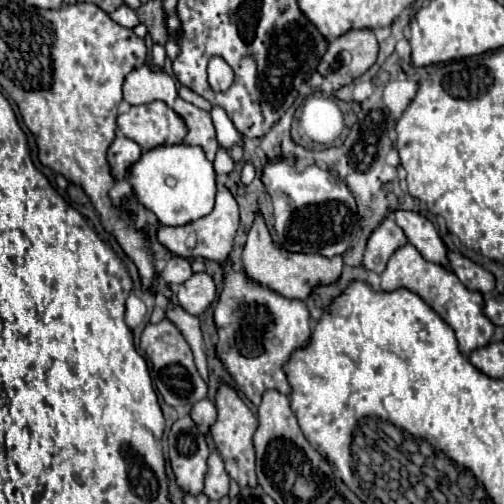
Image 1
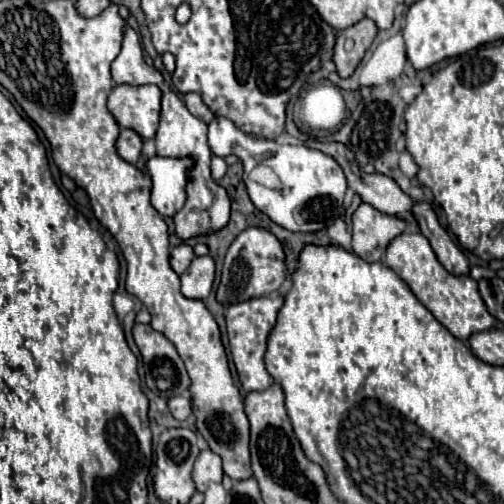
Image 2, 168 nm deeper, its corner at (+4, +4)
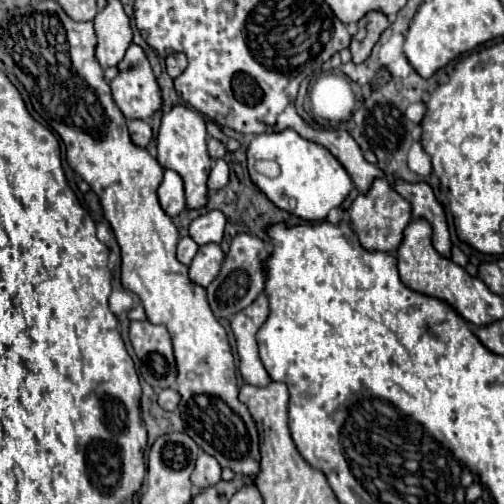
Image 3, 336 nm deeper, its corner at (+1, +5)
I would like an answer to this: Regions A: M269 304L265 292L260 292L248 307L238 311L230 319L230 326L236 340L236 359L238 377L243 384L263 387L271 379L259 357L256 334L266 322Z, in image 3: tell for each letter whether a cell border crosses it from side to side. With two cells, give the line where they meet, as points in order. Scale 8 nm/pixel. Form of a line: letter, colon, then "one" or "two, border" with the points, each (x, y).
A: one

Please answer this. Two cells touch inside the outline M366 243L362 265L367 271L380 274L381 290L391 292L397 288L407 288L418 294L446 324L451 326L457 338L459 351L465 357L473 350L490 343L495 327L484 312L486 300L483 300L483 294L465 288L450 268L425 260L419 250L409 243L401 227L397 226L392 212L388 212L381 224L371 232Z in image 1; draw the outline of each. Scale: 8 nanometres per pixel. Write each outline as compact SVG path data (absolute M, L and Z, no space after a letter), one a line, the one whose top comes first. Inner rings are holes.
M388 212L381 224L371 232L366 242L367 248L365 248L362 259L363 267L367 271L381 275L389 258L399 247L408 242L401 227L397 226L392 212Z
M408 242L399 247L389 258L380 276L381 290L391 292L397 288L407 288L431 306L434 312L437 312L439 317L451 326L457 338L459 351L465 357L468 357L473 350L483 348L492 340L495 327L484 312L486 300L483 300L483 294L465 288L450 268L425 260L413 244Z

